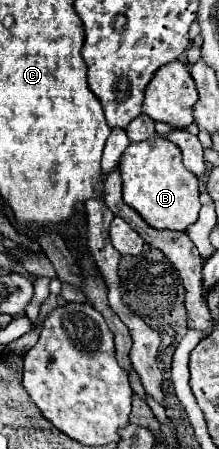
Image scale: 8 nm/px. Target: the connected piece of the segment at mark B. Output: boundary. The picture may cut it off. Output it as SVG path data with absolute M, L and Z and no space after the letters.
M155 134L143 142L131 142L119 160L119 172L123 180L123 200L137 210L153 228L187 230L197 220L201 210L199 180L183 166L181 150L165 136Z

